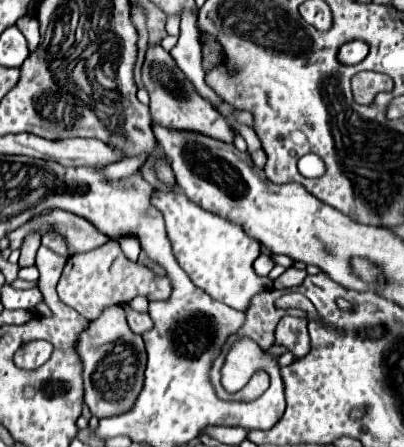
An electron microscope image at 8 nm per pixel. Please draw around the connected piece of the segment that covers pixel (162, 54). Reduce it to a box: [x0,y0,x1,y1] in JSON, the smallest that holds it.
[143,47,235,143]

